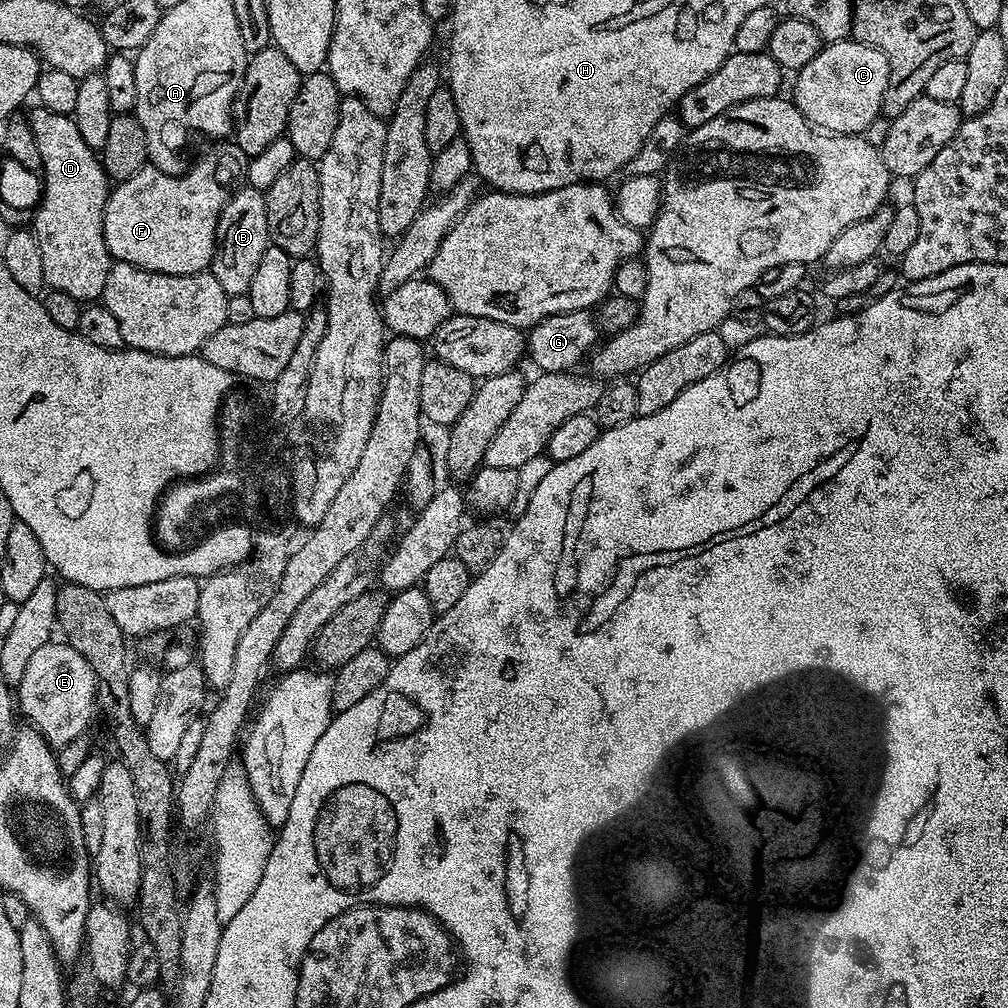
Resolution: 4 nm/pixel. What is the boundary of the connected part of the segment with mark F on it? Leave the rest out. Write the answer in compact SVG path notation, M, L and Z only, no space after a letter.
M235 142L209 144L212 145L201 154L200 161L182 176L166 174L149 162L138 174L130 174L130 178L119 181L109 191L104 211L104 241L113 261L175 276L211 269L220 215L229 196L245 179L250 158Z

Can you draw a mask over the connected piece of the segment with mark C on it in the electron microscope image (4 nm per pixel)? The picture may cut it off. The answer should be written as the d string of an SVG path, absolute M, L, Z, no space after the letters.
M839 40L833 44L825 43L820 53L802 70L795 73L796 85L792 88L790 99L800 113L807 118L808 123L817 130L823 130L828 134L838 136L855 136L863 134L866 126L874 122L874 118L882 115L882 94L886 94L886 82L888 81L888 59L882 50L878 50L869 44L863 44L861 40Z

